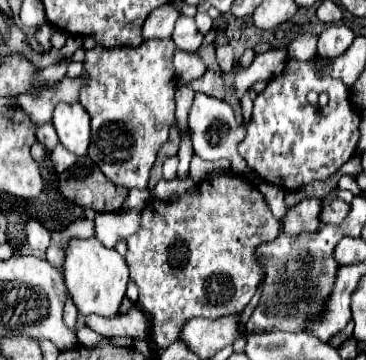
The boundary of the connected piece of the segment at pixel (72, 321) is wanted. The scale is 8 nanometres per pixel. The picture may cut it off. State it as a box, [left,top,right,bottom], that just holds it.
[64,295,78,331]

